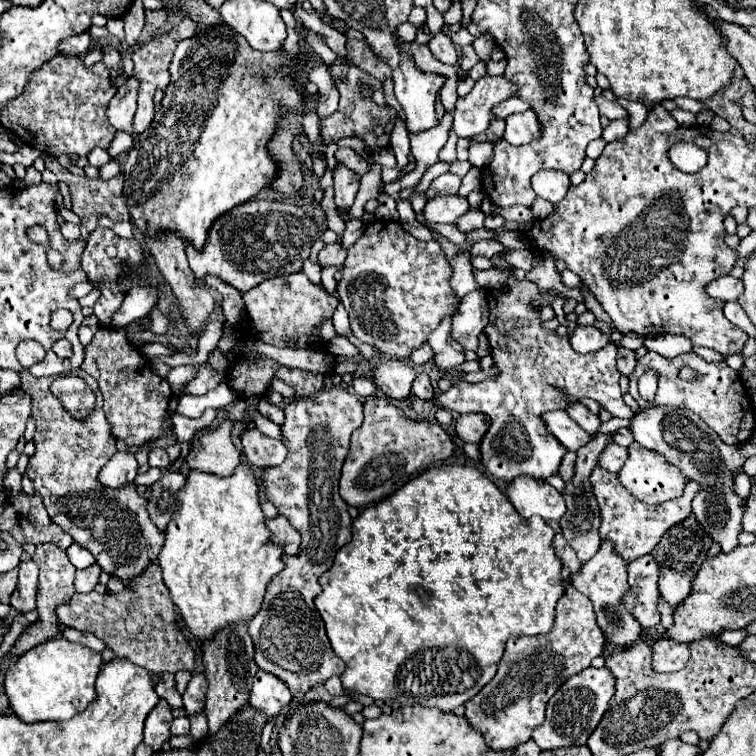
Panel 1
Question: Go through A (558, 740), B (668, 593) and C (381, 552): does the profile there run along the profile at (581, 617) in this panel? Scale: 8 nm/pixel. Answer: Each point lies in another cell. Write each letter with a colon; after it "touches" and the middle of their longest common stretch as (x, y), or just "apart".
A: touches (552, 696)
B: apart
C: touches (517, 637)

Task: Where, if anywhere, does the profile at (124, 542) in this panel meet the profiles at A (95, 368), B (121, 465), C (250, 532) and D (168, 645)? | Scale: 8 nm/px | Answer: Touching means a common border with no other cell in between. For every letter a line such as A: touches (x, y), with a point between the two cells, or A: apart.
A: touches (102, 400)
B: touches (103, 483)
C: touches (162, 546)
D: touches (141, 573)

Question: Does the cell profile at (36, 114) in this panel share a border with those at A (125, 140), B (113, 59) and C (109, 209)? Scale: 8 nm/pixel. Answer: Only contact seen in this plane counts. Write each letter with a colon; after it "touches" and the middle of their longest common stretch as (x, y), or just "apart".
A: touches (112, 140)
B: touches (105, 65)
C: touches (49, 154)

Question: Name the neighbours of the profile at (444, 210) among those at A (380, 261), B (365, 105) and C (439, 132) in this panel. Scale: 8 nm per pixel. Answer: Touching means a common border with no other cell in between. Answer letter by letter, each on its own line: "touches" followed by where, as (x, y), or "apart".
A: apart
B: apart
C: apart

